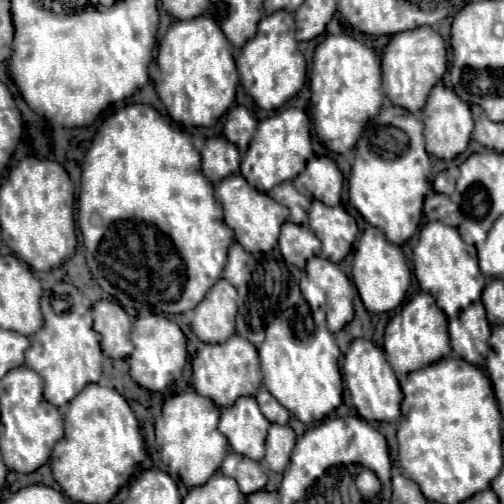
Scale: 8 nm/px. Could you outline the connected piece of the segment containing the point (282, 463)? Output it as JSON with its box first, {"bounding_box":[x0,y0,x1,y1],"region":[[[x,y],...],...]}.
{"bounding_box":[265,425,295,473],"region":[[[271,425],[267,435],[265,463],[271,471],[281,473],[289,465],[289,455],[295,447],[295,431],[289,425]]]}

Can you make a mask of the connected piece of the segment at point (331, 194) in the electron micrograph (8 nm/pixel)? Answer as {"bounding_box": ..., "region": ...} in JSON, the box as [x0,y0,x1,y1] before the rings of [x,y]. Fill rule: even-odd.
{"bounding_box":[293,157,343,205],"region":[[[315,157],[307,163],[307,169],[293,181],[297,191],[311,199],[319,199],[325,205],[339,205],[341,203],[341,189],[343,189],[343,175],[333,159],[329,157]]]}

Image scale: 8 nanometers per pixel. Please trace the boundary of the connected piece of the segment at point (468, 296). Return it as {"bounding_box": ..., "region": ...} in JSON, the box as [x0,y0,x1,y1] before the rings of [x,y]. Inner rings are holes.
{"bounding_box":[413,221,487,319],"region":[[[431,221],[421,229],[419,243],[413,249],[413,271],[421,289],[435,295],[437,305],[447,313],[449,319],[469,307],[469,303],[479,300],[481,289],[487,283],[477,265],[477,255],[469,251],[455,227],[449,227],[441,221]]]}

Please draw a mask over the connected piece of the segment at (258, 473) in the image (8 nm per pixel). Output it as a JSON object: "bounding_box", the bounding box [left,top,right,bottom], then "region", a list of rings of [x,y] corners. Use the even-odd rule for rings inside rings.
{"bounding_box":[221,453,267,495],"region":[[[227,453],[221,465],[221,473],[237,479],[241,493],[251,495],[253,491],[261,491],[267,485],[267,475],[263,473],[261,465],[249,457],[237,455],[237,453]]]}

